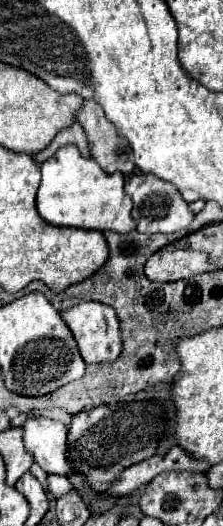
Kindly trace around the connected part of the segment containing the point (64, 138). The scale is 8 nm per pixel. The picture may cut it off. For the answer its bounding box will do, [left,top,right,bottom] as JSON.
[34,123,90,163]

